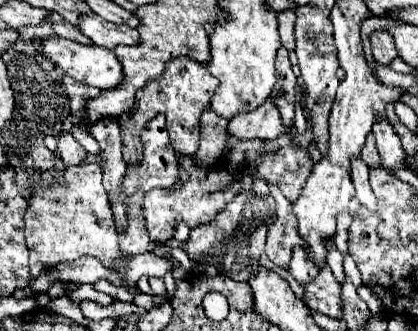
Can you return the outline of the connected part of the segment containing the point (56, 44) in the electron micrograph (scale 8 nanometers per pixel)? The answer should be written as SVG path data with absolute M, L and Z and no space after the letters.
M44 38L44 54L58 66L62 68L68 76L88 84L96 86L100 90L114 90L124 82L124 72L122 64L116 58L114 52L98 48L98 46L84 46L80 42L72 42L66 38Z

